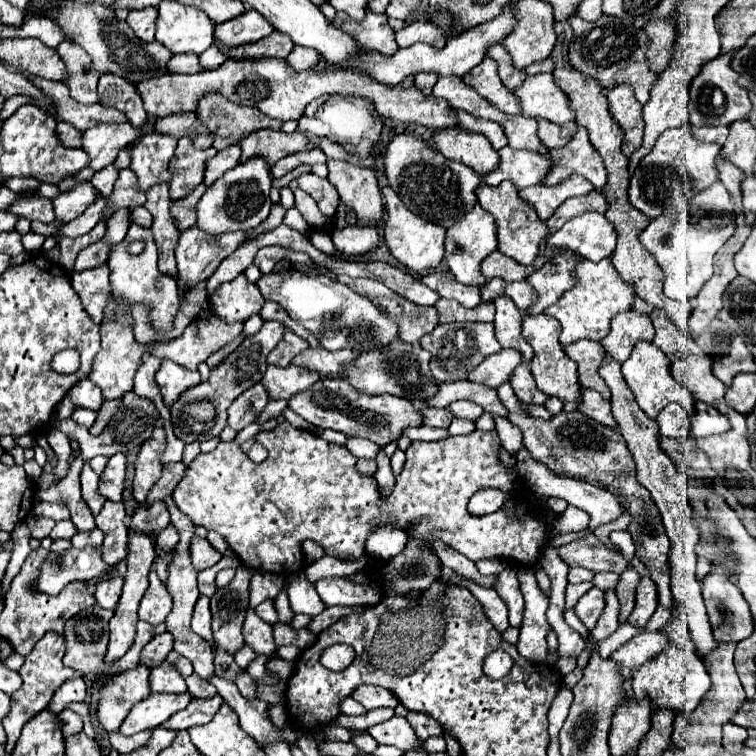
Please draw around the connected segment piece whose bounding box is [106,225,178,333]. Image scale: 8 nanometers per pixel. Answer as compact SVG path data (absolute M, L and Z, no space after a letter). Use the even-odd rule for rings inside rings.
M130 225L124 241L120 241L108 257L108 269L110 269L110 285L112 285L112 297L116 303L126 303L126 305L146 305L150 307L148 317L150 317L150 325L156 333L168 333L174 327L174 317L178 313L178 289L176 289L176 281L168 275L162 273L156 267L156 245L152 239L152 231L144 229L140 225ZM134 241L144 241L144 251L140 255L132 255L128 251L128 245Z

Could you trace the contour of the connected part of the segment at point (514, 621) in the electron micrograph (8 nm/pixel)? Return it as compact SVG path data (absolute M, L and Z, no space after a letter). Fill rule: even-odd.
M506 567L500 573L498 585L494 589L506 601L510 626L520 627L520 623L522 623L522 611L524 611L524 599L522 599L522 593L520 593L520 587L518 587L516 569Z

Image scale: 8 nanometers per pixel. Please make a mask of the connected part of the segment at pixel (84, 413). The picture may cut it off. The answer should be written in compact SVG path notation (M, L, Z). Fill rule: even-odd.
M77 407L76 411L72 414L72 419L79 425L89 429L95 422L97 412L90 409Z

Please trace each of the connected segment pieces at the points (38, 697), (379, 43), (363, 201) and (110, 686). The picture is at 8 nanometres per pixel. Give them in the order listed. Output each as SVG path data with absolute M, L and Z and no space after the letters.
M46 633L38 643L36 647L32 649L32 653L26 657L24 665L20 667L20 677L24 679L24 685L12 695L12 707L10 707L10 713L8 717L2 721L4 729L6 729L6 735L8 735L8 741L6 741L6 753L12 753L18 737L20 737L20 731L24 727L26 721L30 721L36 713L40 713L42 709L48 707L50 699L54 697L56 689L66 683L68 679L76 679L80 673L76 673L74 669L66 667L62 663L62 657L64 657L64 651L66 651L66 639L62 637L62 633Z
M366 9L366 17L362 23L355 22L346 13L344 16L336 15L334 25L346 31L348 35L352 35L362 49L366 51L372 49L382 55L392 55L398 49L394 41L394 31L386 23L386 14L378 14Z
M328 159L328 180L337 189L340 201L354 211L358 225L376 225L382 219L382 193L372 169Z
M142 663L136 669L110 677L110 681L100 687L98 717L102 727L106 731L118 731L130 709L150 693L150 669Z

